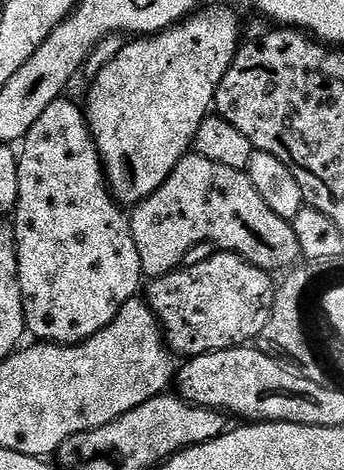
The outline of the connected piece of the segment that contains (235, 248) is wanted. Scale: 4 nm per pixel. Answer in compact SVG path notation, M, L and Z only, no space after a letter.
M194 153L187 154L175 166L171 176L149 198L134 204L129 218L133 241L137 241L141 269L148 280L159 279L176 270L182 264L186 251L202 242L211 242L220 252L239 255L246 263L268 273L286 272L301 259L297 235L293 233L290 222L277 217L277 213L265 205L261 193L253 189L253 181L246 171L229 169L229 165L217 165L217 161L209 161Z

